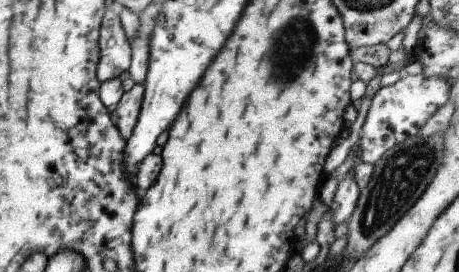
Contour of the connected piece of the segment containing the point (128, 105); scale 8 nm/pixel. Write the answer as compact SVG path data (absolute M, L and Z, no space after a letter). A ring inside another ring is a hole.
M145 81L135 84L131 90L124 92L117 107L110 111L111 121L120 131L123 139L128 140L137 125L145 91Z

